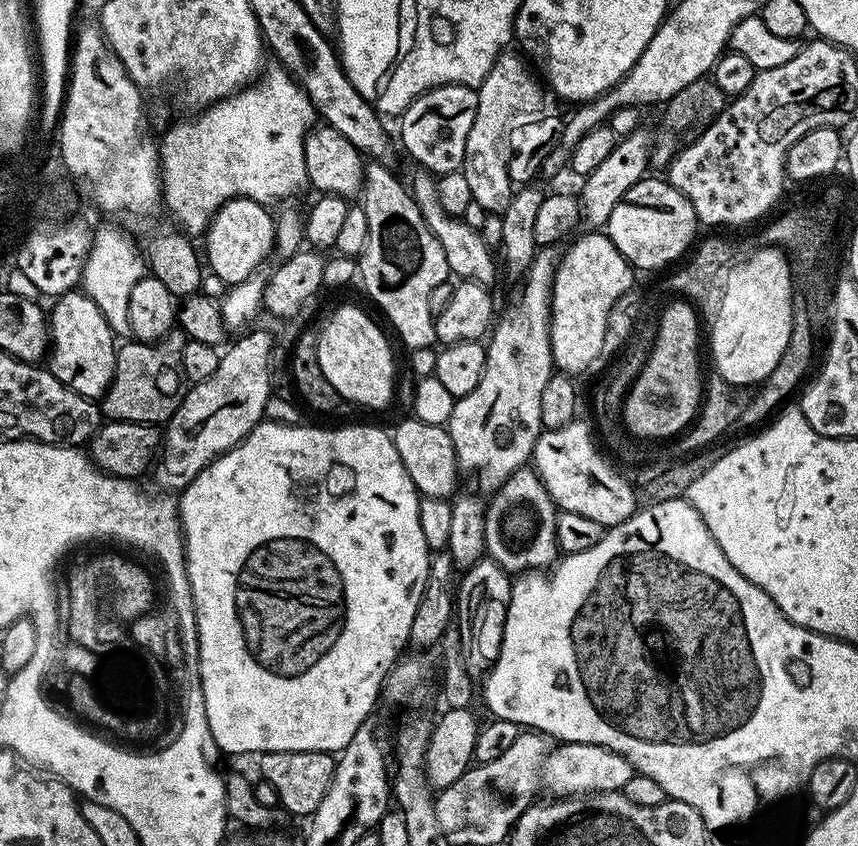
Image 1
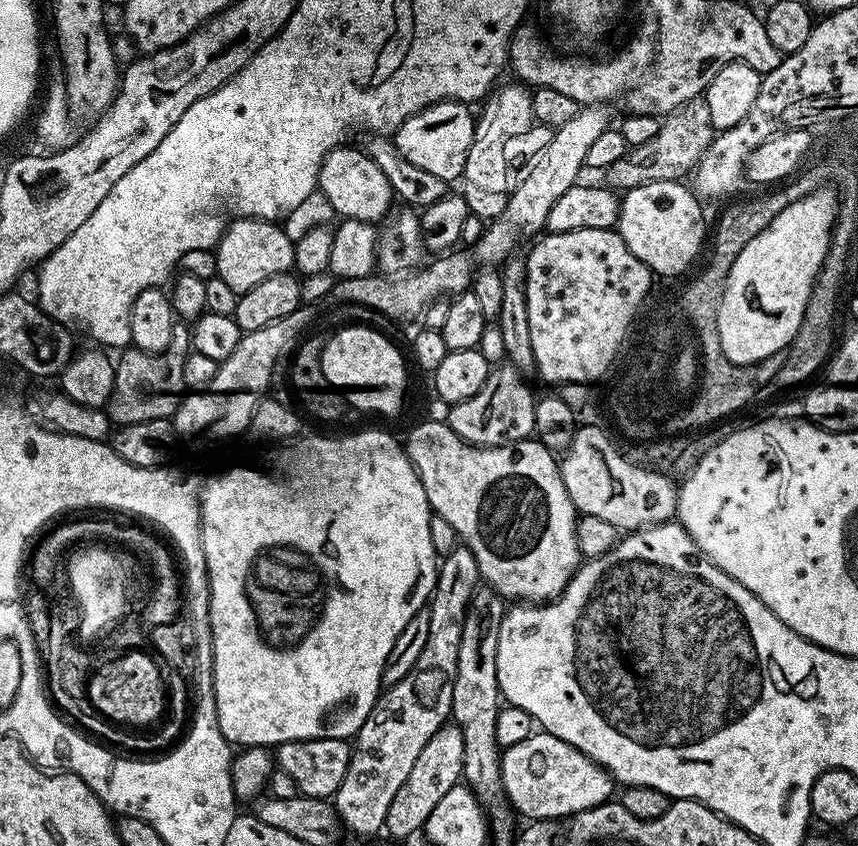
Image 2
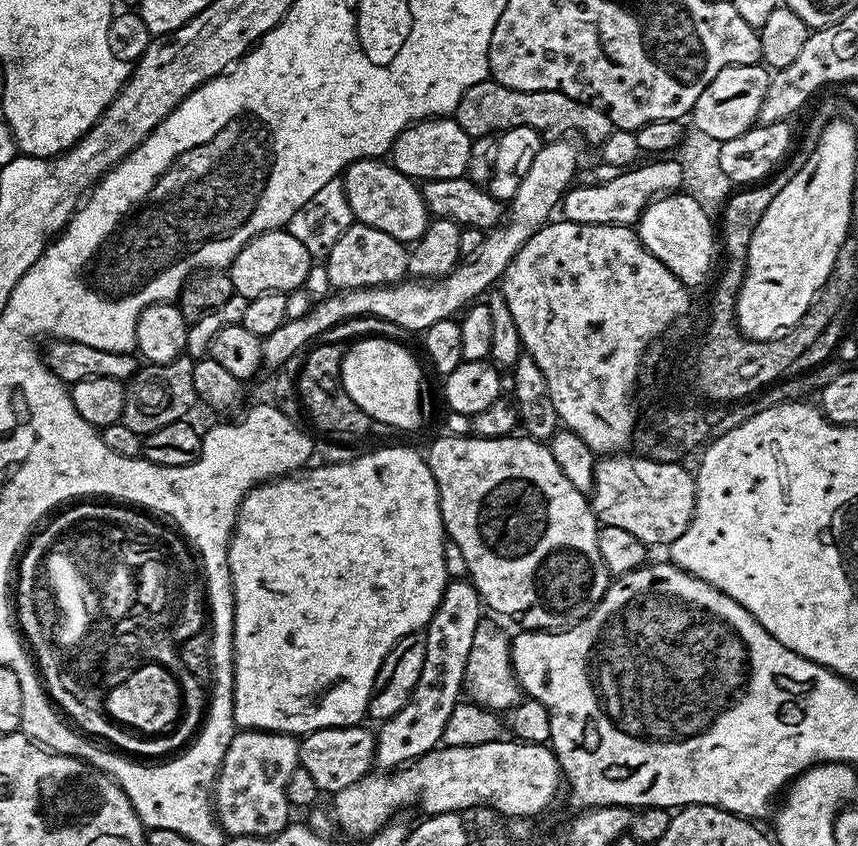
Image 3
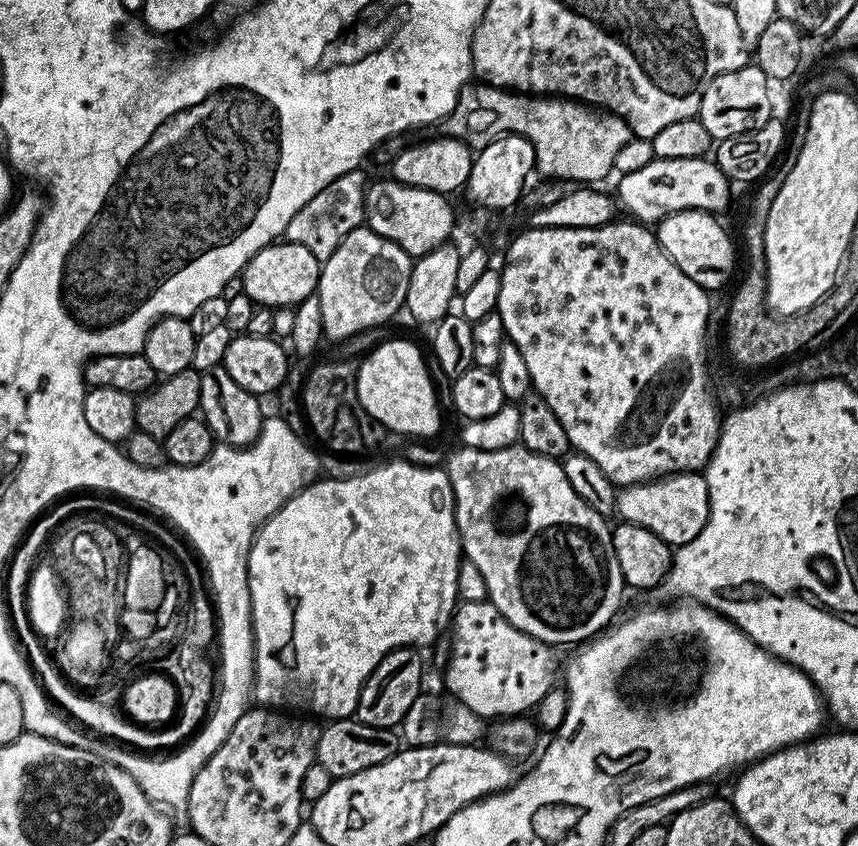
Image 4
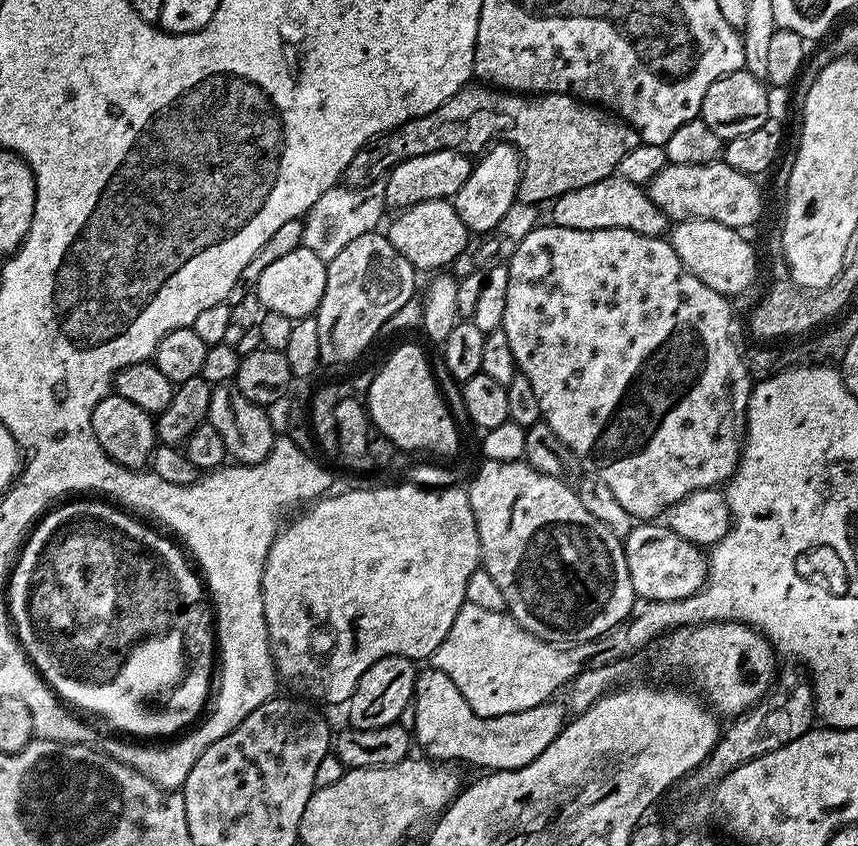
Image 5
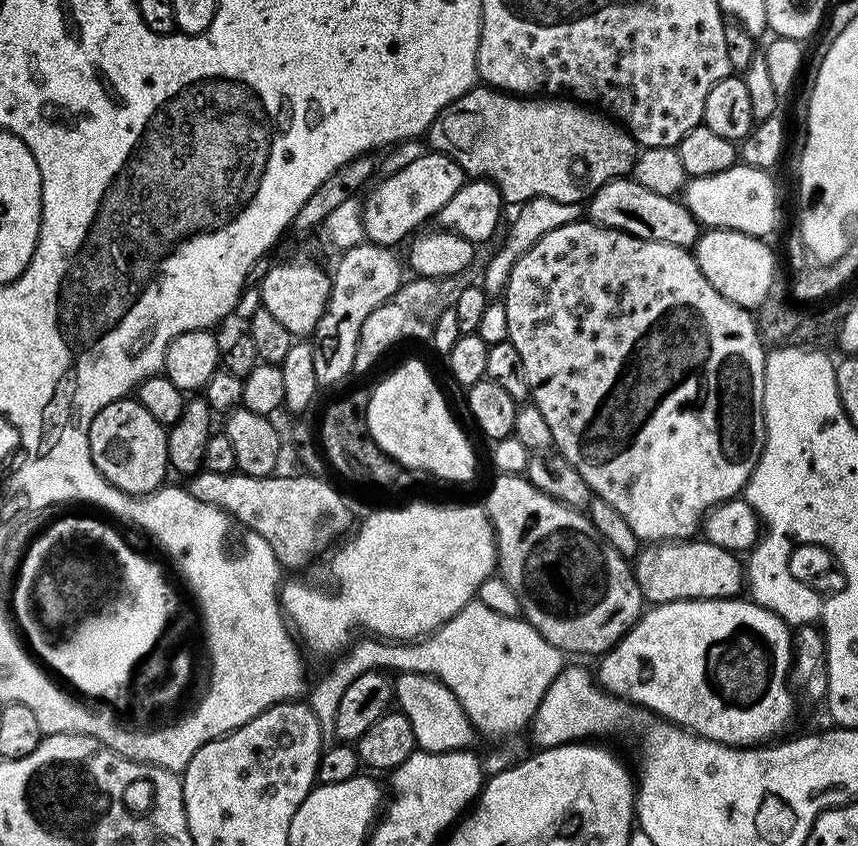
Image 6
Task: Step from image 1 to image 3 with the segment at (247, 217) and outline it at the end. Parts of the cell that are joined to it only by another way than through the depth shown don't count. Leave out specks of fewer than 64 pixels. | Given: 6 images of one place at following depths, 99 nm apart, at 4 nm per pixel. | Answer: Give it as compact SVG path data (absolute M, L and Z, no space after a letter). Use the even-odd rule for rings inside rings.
M287 230L263 232L242 246L242 250L232 259L230 275L233 290L248 301L258 294L267 292L290 293L303 289L304 280L314 265L314 257L306 247L298 242Z

